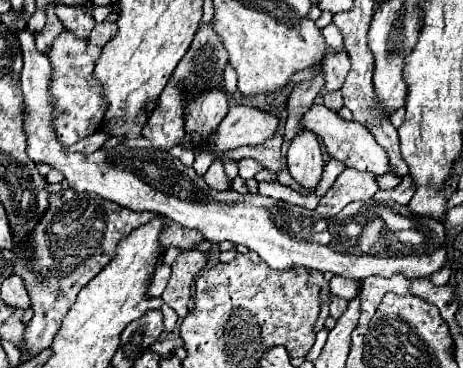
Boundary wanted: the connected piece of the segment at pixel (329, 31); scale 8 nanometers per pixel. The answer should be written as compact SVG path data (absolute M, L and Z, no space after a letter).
M328 24L324 30L322 30L322 34L324 34L324 38L326 38L326 42L328 42L328 46L330 48L342 48L342 36L340 36L340 30L334 26L334 24Z

